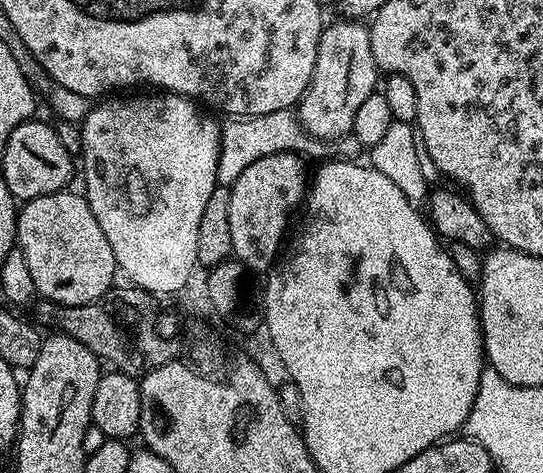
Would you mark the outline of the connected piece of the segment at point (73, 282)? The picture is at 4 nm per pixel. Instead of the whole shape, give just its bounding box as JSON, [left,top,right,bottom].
[16,191,118,305]

